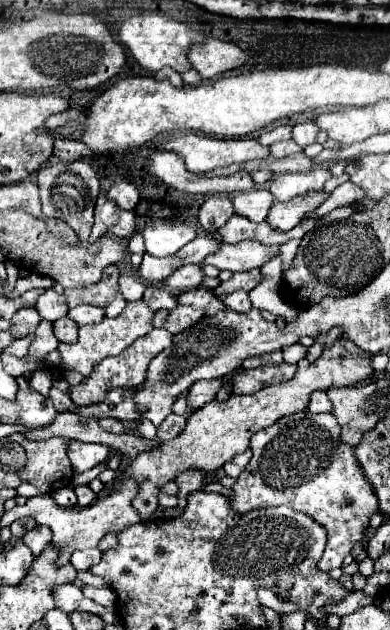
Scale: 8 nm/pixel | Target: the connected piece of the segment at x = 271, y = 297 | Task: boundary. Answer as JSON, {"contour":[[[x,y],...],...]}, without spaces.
{"contour":[[[274,254],[262,268],[264,282],[256,286],[256,290],[249,292],[249,298],[254,307],[259,310],[267,310],[286,322],[295,321],[298,311],[290,303],[285,301],[281,295],[280,274],[282,274],[282,258],[280,254]]]}

